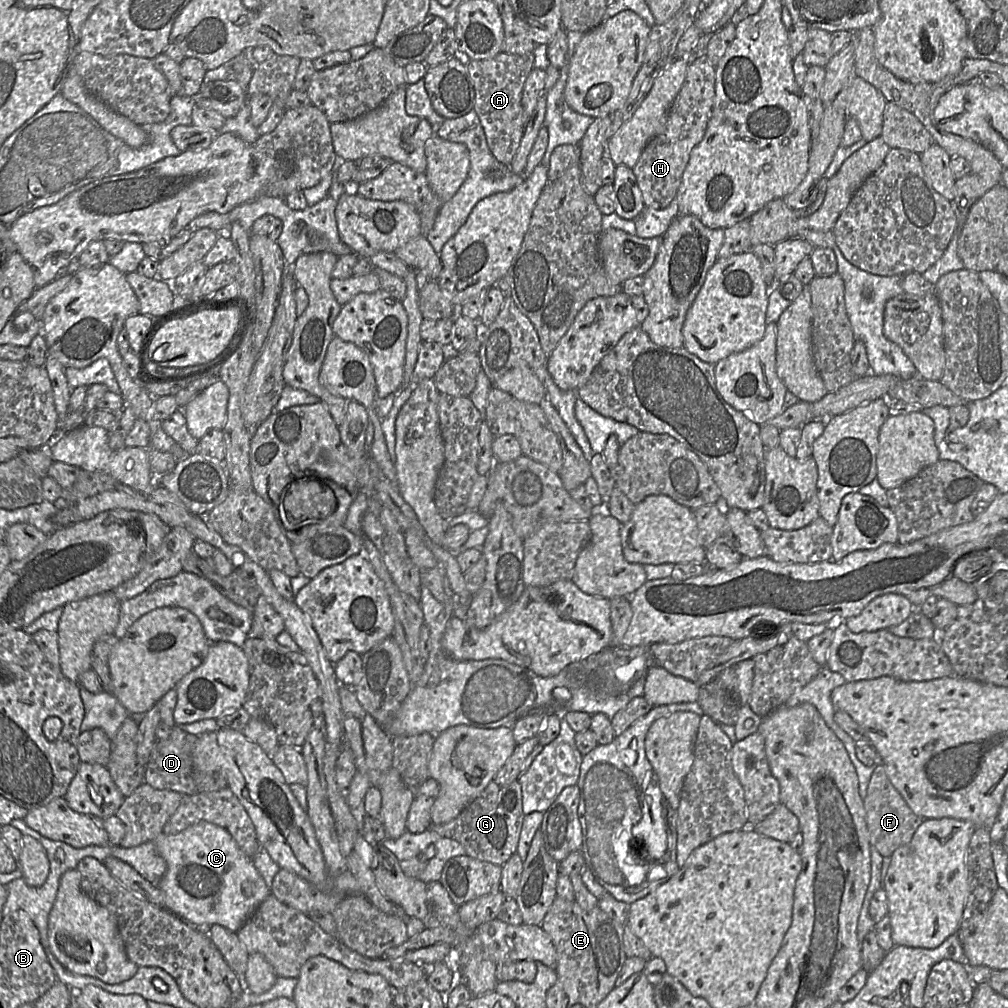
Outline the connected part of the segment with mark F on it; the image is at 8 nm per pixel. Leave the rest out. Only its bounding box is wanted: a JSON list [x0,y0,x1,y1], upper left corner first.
[863,764,925,859]

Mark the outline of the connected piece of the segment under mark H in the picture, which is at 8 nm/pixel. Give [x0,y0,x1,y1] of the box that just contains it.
[632,55,716,209]

